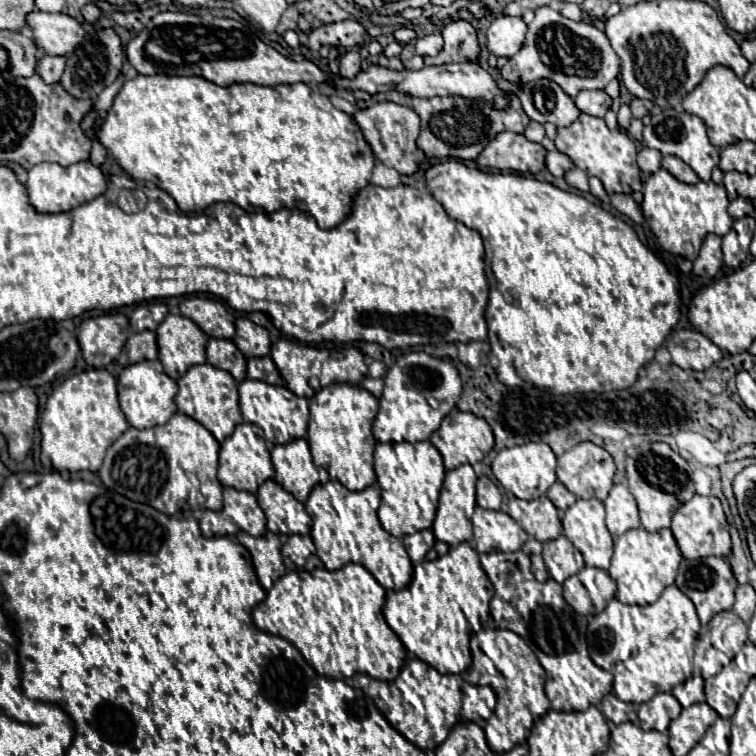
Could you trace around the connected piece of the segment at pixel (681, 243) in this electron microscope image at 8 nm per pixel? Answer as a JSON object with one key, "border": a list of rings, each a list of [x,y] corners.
{"border":[[[658,169],[648,177],[642,193],[644,193],[642,213],[650,231],[656,235],[660,247],[668,253],[686,257],[690,261],[698,257],[700,245],[708,233],[726,235],[730,231],[730,225],[734,223],[734,219],[726,211],[728,197],[724,185],[716,185],[712,181],[688,185],[678,181],[666,169]]]}

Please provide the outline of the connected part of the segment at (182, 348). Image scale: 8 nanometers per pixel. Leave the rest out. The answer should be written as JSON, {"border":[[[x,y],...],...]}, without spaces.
{"border":[[[168,313],[166,319],[160,323],[160,327],[156,329],[156,337],[158,337],[158,359],[164,365],[166,375],[172,379],[182,377],[182,373],[186,373],[186,369],[190,369],[192,365],[206,361],[204,347],[208,335],[202,333],[202,329],[198,329],[198,325],[194,325],[194,321],[190,321],[188,317]]]}

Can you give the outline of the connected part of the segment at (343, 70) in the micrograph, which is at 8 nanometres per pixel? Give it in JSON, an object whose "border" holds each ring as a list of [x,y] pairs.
{"border":[[[356,49],[344,53],[340,57],[340,77],[346,77],[346,79],[354,79],[358,73],[360,73],[360,53]]]}

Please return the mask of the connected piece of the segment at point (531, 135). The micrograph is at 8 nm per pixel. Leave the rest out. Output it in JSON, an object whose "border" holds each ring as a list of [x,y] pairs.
{"border":[[[530,121],[528,127],[526,127],[526,131],[524,131],[524,137],[526,137],[528,141],[536,141],[536,143],[540,143],[540,141],[544,139],[544,127],[542,127],[542,123],[538,123],[538,121]]]}

